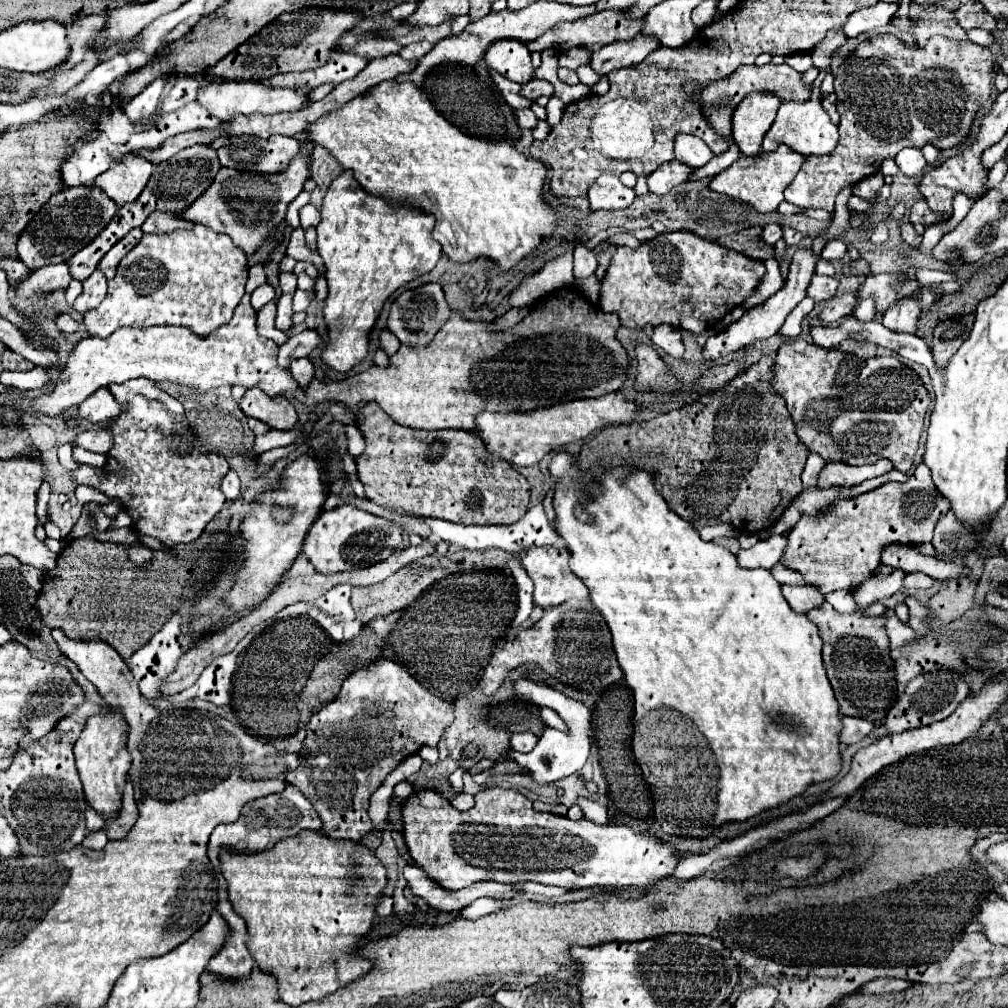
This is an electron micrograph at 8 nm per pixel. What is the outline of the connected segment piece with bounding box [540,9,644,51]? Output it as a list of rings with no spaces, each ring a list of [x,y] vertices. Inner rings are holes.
[[[610,9],[572,23],[558,23],[554,29],[546,31],[546,35],[542,35],[540,39],[548,47],[562,45],[562,49],[584,47],[588,51],[598,51],[614,41],[634,39],[642,31],[642,23],[644,19],[632,21],[622,11]],[[550,43],[558,43],[558,45],[550,45]]]

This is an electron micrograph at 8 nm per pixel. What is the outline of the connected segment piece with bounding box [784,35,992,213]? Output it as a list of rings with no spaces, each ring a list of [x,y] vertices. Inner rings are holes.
[[[884,35],[866,41],[866,51],[868,49],[870,55],[860,57],[858,53],[852,53],[840,65],[840,73],[834,79],[838,97],[836,107],[840,113],[840,141],[832,153],[808,157],[794,181],[786,187],[786,201],[796,207],[812,207],[834,213],[834,199],[842,187],[856,185],[874,175],[880,169],[880,163],[886,157],[896,157],[900,149],[922,145],[934,145],[936,149],[956,147],[968,135],[976,111],[986,105],[992,93],[992,53],[976,43],[932,37],[926,47],[910,49],[896,37]]]

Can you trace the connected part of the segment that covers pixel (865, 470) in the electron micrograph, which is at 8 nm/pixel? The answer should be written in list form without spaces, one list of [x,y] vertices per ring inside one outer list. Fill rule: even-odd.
[[[880,459],[874,465],[862,465],[852,467],[848,463],[826,463],[820,477],[818,477],[818,489],[830,489],[830,487],[854,487],[860,485],[866,479],[878,477],[892,471],[892,463],[888,459]]]

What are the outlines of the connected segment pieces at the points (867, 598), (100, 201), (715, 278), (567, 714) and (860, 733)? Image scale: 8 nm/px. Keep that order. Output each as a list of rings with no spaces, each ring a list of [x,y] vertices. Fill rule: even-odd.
[[[894,569],[892,575],[888,575],[882,581],[875,581],[873,577],[867,579],[854,589],[854,599],[860,609],[870,607],[870,603],[876,603],[880,599],[890,597],[892,593],[896,593],[902,587],[904,581],[904,571]]]
[[[78,185],[78,187],[66,187],[60,193],[52,195],[50,201],[34,215],[42,217],[42,227],[26,229],[22,239],[18,241],[18,255],[20,261],[30,267],[38,269],[52,263],[64,263],[72,255],[76,255],[80,249],[84,249],[116,215],[118,205],[108,199],[108,195],[94,187],[94,185]]]
[[[690,231],[664,233],[642,243],[638,249],[616,249],[610,269],[602,279],[600,309],[618,313],[626,329],[666,323],[680,331],[702,333],[714,327],[734,307],[742,305],[754,293],[764,273],[762,261],[748,259]]]
[[[520,679],[516,681],[514,685],[514,693],[522,699],[522,701],[528,701],[528,703],[534,703],[534,705],[544,705],[544,707],[550,707],[554,709],[564,721],[566,725],[570,727],[570,733],[562,733],[562,731],[556,731],[552,727],[546,727],[544,729],[544,735],[540,737],[538,745],[530,751],[530,753],[520,753],[514,751],[512,757],[514,761],[524,769],[524,773],[528,773],[538,785],[548,785],[548,783],[554,783],[558,779],[564,779],[568,775],[574,775],[578,773],[586,759],[588,759],[588,753],[590,753],[590,735],[588,735],[588,729],[590,729],[590,711],[574,701],[574,699],[568,699],[564,697],[562,693],[554,691],[554,689],[548,689],[544,685],[536,685],[532,681],[526,681],[526,679]]]
[[[842,717],[842,725],[844,727],[840,731],[840,743],[844,743],[844,745],[854,745],[854,743],[862,741],[874,729],[872,721],[866,721],[860,717]]]

